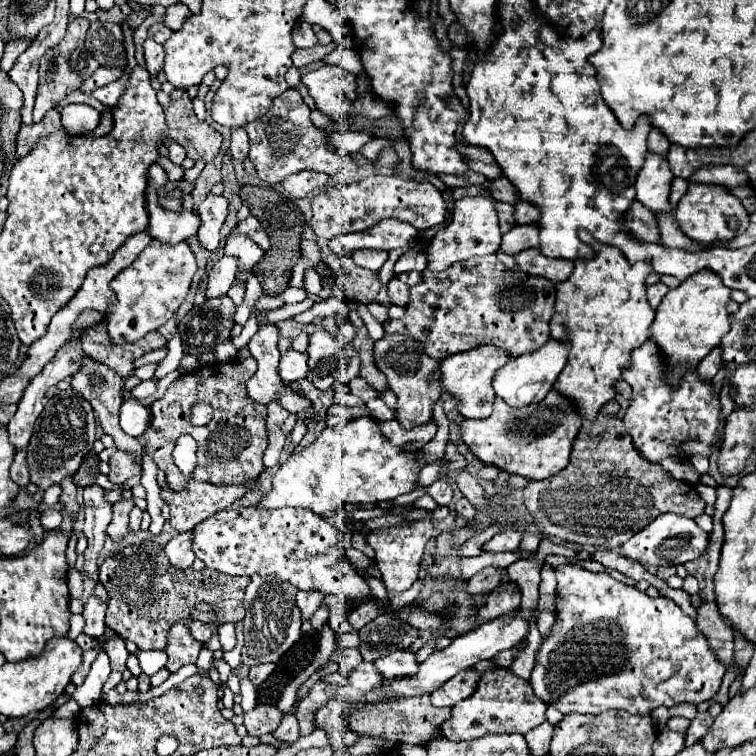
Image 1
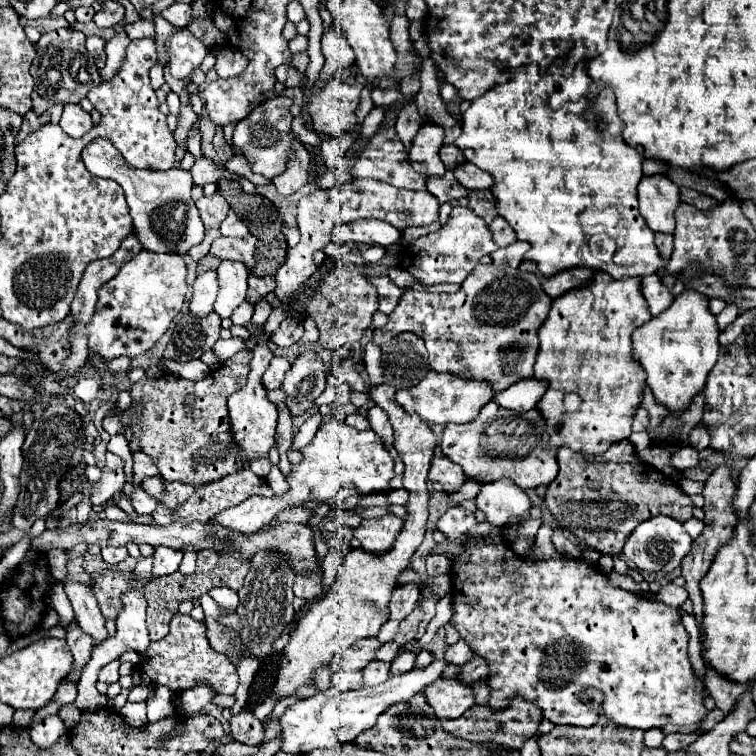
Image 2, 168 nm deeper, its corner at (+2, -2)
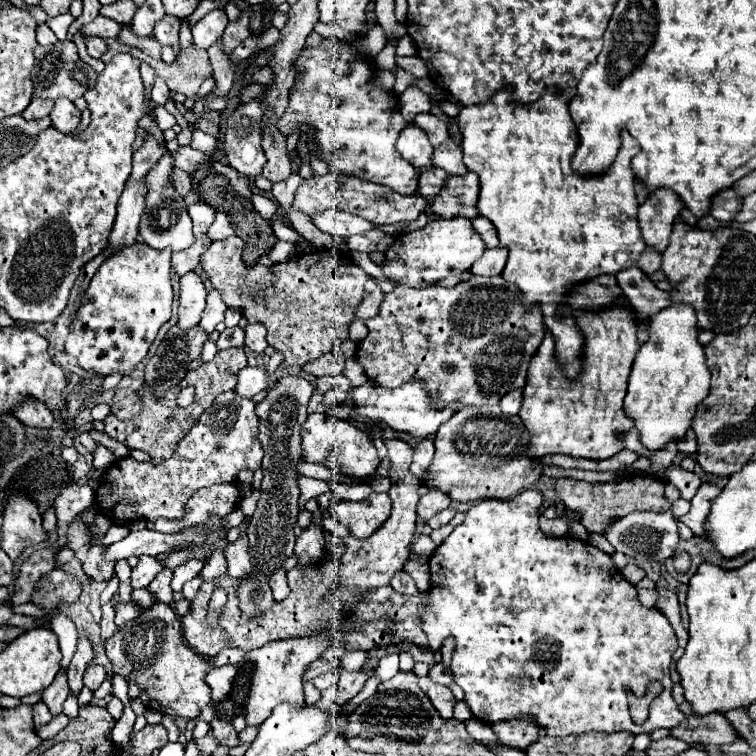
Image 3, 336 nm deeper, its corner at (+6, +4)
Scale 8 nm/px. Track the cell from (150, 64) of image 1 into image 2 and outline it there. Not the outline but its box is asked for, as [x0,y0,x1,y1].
[150,62,164,90]

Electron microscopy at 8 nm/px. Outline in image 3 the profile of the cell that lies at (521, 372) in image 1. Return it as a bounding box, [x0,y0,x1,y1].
[500,390,522,416]

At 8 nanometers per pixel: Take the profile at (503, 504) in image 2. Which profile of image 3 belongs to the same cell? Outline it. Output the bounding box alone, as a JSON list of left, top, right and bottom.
[418,490,684,738]

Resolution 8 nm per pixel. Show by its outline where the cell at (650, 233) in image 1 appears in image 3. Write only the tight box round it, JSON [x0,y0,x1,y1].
[638,248,660,274]

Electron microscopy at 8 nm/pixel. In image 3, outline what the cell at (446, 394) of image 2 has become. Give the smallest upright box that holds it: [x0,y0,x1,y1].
[346,380,458,438]

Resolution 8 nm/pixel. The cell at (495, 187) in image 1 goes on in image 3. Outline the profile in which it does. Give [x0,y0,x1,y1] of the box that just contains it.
[432,138,468,174]

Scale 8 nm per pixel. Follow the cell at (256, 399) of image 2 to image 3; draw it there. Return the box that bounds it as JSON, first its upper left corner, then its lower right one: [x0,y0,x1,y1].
[96,390,262,524]

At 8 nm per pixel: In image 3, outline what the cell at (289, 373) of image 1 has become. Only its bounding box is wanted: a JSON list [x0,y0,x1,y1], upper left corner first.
[234,368,268,398]

